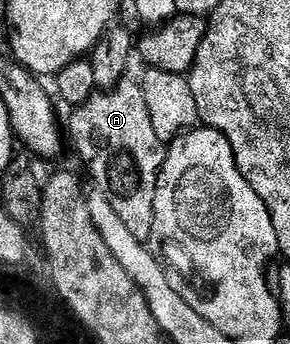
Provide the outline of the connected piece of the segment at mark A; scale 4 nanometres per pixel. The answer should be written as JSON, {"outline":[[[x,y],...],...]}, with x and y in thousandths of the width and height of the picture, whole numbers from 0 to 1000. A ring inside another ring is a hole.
{"outline":[[[431,233],[390,262],[334,267],[297,302],[259,311],[228,390],[262,422],[266,453],[303,480],[303,506],[331,526],[328,549],[372,578],[455,683],[507,706],[531,680],[531,570],[572,424],[531,387],[531,360],[517,360],[493,247],[455,235]]]}

